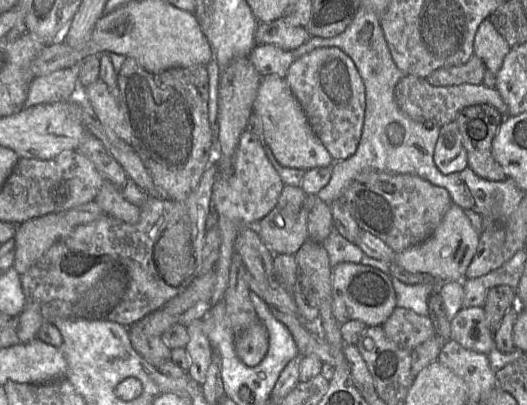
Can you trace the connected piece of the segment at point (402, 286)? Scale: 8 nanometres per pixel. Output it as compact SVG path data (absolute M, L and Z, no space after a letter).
M391 278L396 295L396 307L411 309L418 315L428 316L428 299L438 289L438 284L422 283L409 285Z

